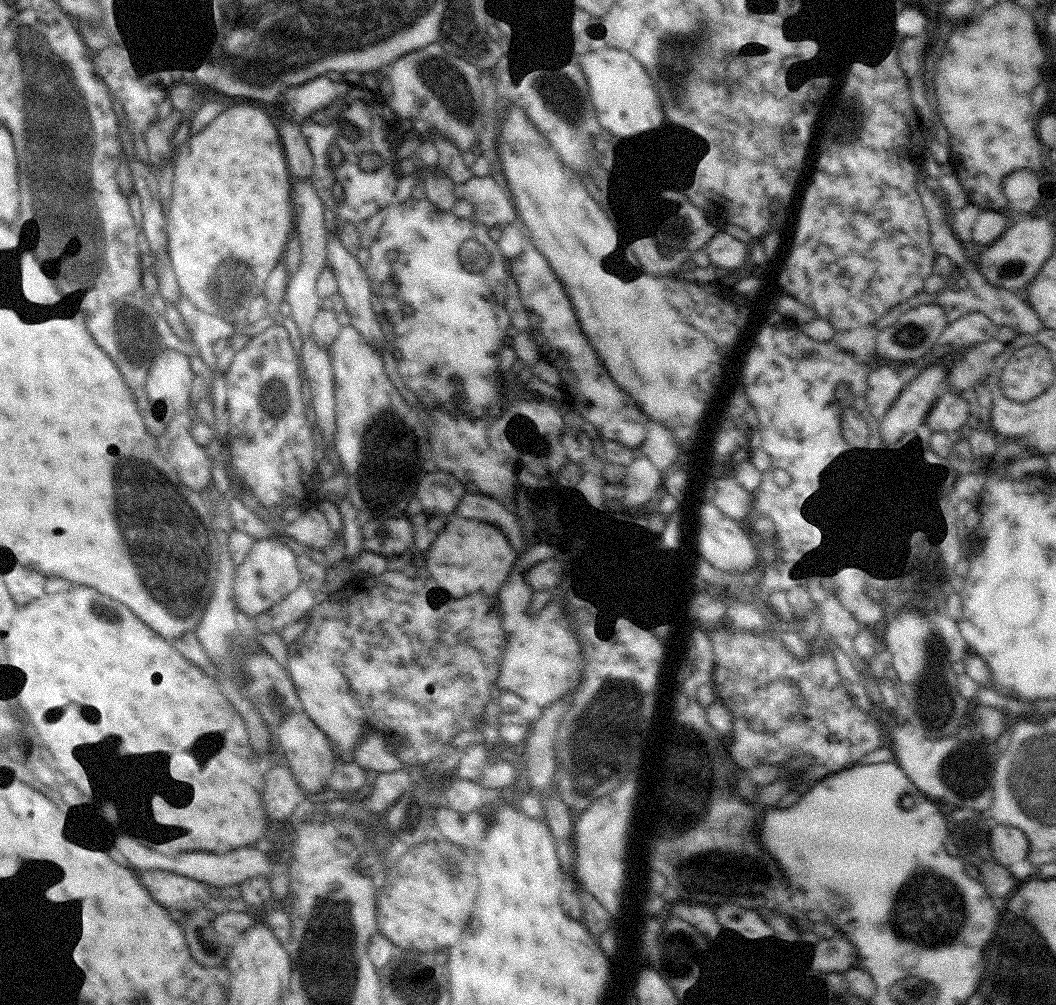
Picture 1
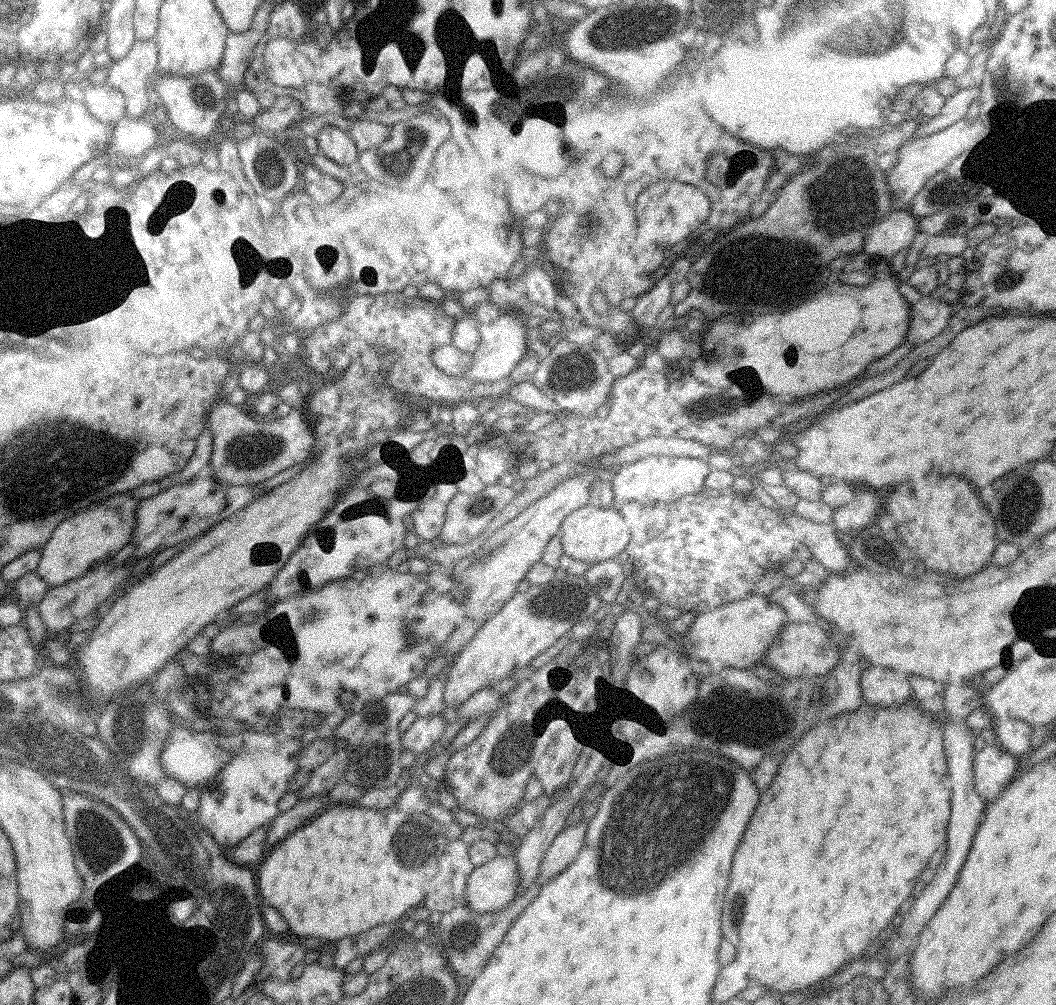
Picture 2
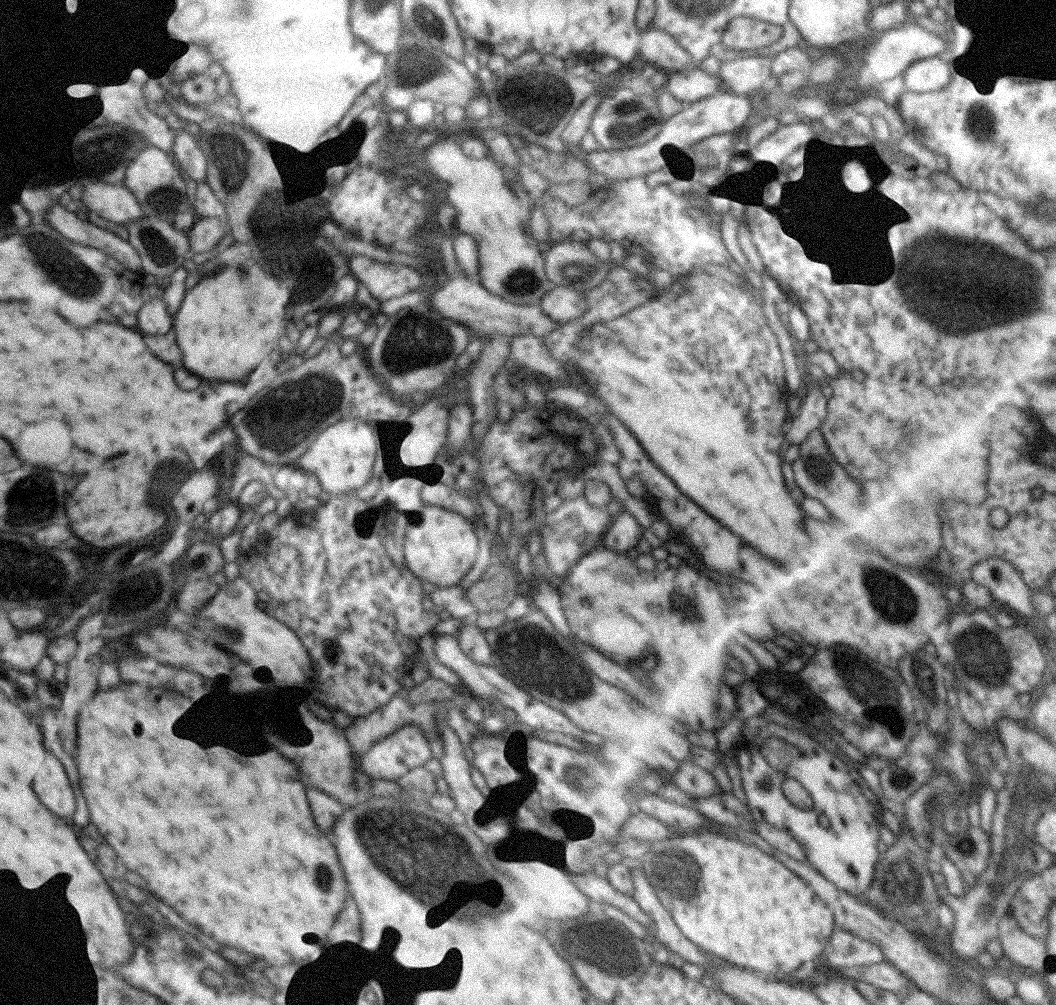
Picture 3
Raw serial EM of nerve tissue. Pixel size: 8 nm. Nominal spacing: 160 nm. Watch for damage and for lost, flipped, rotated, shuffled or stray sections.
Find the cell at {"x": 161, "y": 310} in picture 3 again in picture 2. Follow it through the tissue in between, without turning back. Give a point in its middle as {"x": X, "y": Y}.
{"x": 928, "y": 322}

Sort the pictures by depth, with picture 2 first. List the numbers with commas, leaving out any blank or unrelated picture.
2, 1, 3

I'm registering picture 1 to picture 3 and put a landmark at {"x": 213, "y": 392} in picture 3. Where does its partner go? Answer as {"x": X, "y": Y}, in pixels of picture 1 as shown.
{"x": 559, "y": 859}

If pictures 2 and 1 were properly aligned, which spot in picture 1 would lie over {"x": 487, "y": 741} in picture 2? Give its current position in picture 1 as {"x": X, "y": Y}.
{"x": 289, "y": 374}

